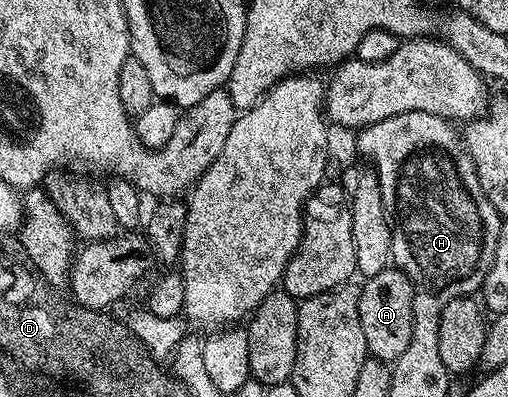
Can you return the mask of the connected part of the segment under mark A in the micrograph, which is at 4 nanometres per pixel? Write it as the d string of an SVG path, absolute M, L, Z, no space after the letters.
M393 265L383 266L380 273L369 276L361 284L358 293L358 308L360 309L360 329L364 329L364 341L369 358L379 359L381 363L393 365L408 349L408 341L412 341L412 321L414 320L414 286L404 272Z

